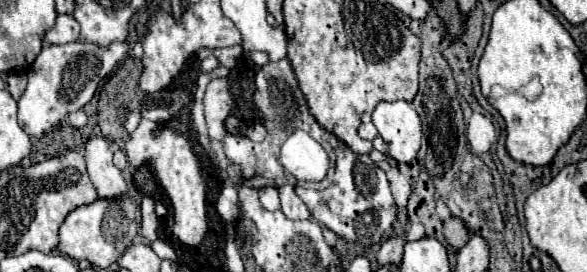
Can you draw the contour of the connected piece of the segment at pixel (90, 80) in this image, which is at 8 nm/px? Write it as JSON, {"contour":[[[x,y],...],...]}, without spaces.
{"contour":[[[65,43],[43,45],[35,63],[29,67],[27,89],[19,97],[19,125],[29,137],[39,137],[51,127],[57,127],[69,113],[83,109],[95,95],[101,79],[105,79],[113,67],[129,57],[127,43],[115,43],[109,49],[95,47],[91,43]]]}

